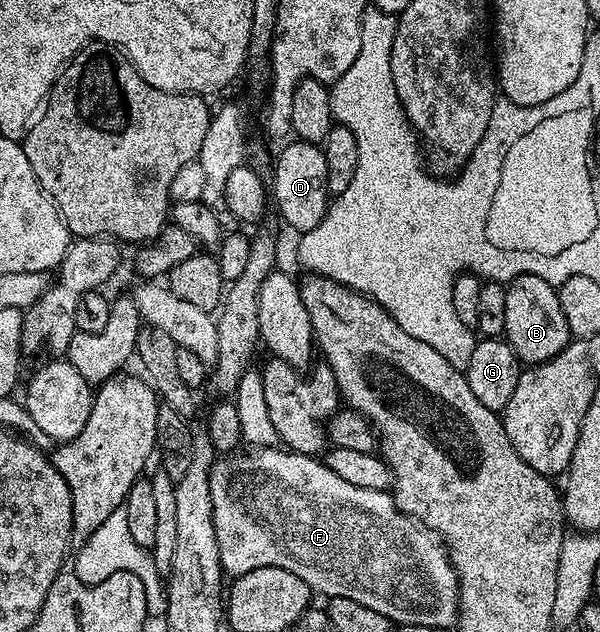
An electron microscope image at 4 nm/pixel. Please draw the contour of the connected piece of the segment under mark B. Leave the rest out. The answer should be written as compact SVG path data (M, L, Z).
M523 274L506 286L506 328L503 337L512 345L512 351L521 363L538 366L549 362L562 348L566 348L572 333L562 316L562 304L557 287L542 280L542 276Z

